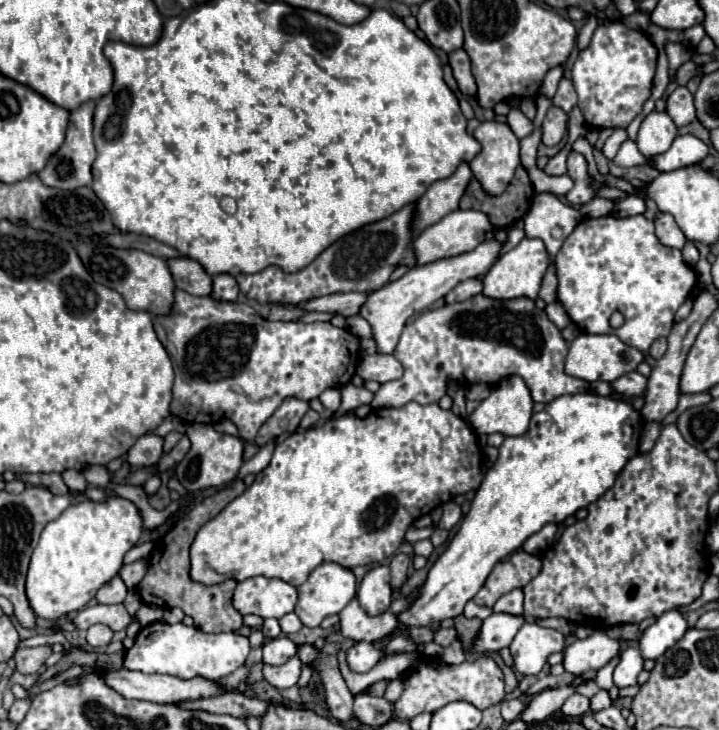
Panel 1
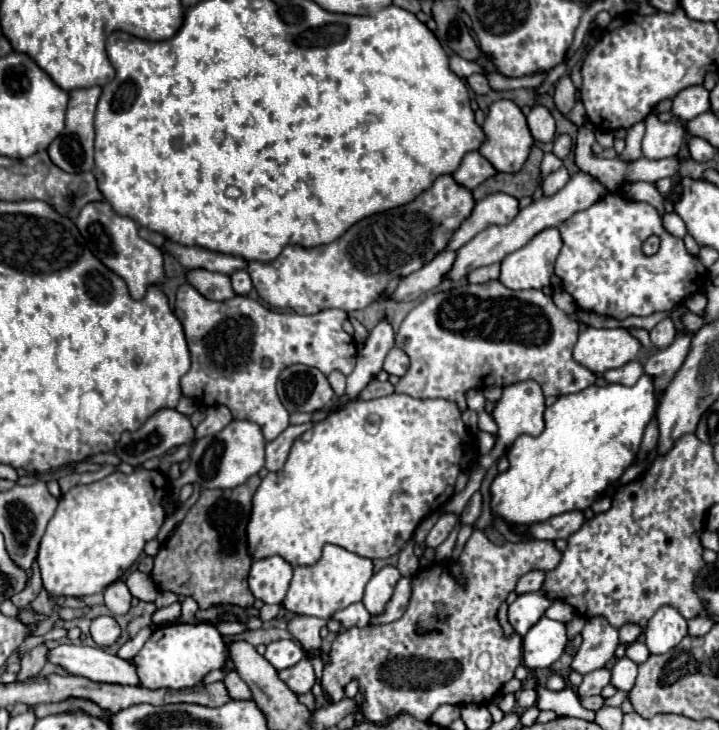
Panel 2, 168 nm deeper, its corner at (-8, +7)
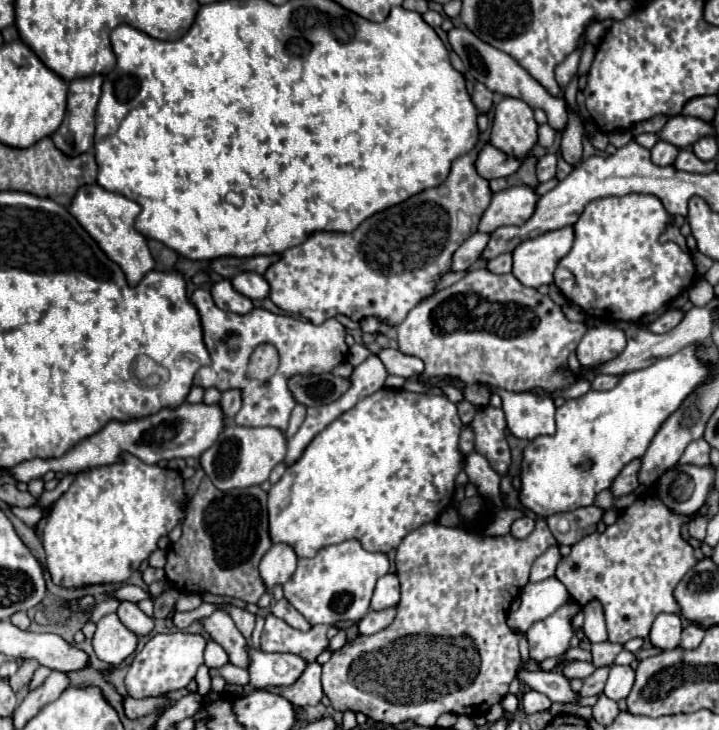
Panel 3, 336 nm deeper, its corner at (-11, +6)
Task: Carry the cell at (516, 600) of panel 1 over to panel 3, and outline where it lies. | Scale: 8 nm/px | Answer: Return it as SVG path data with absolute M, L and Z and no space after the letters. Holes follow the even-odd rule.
M551 545L543 555L539 555L539 559L535 559L535 563L531 567L529 581L537 583L537 581L543 581L543 579L555 575L555 567L557 567L559 559L561 559L559 547L557 545Z

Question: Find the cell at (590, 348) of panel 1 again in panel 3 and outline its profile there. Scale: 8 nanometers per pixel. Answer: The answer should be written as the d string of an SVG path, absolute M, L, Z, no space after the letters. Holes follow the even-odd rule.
M599 325L587 329L577 345L577 359L581 365L597 365L615 359L627 345L625 333L613 325Z

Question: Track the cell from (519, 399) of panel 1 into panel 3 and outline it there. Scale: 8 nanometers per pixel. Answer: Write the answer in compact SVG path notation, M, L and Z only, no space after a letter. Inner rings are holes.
M497 391L503 399L503 411L509 431L519 439L535 439L555 433L555 405L549 397L533 393Z

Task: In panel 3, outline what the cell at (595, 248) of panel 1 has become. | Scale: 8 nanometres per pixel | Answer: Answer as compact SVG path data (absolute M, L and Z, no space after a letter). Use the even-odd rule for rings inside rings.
M629 193L623 197L603 197L591 201L575 223L573 249L557 265L555 285L571 303L579 305L589 317L601 321L639 321L645 315L655 313L697 281L691 255L683 253L673 241L661 241L661 235L671 221L673 217L655 195Z

